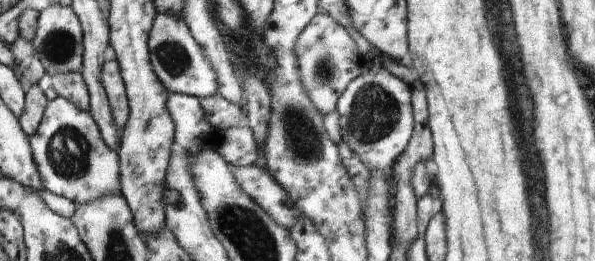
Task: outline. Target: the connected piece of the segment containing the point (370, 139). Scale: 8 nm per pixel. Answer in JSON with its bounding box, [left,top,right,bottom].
[336,64,413,172]

